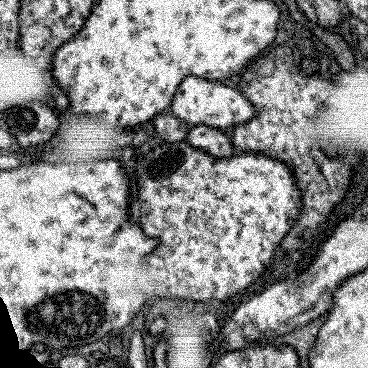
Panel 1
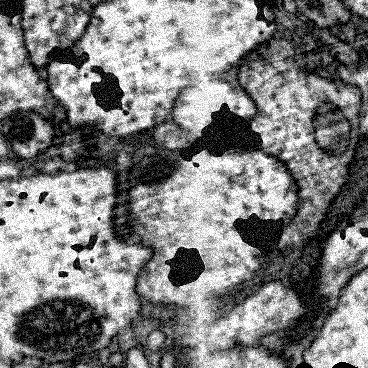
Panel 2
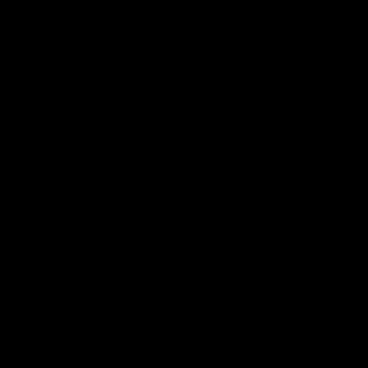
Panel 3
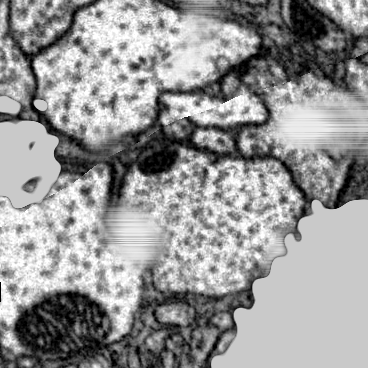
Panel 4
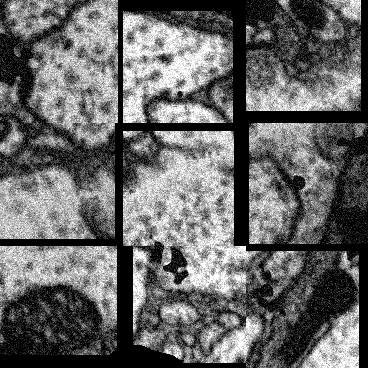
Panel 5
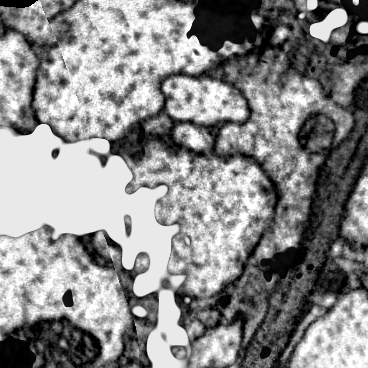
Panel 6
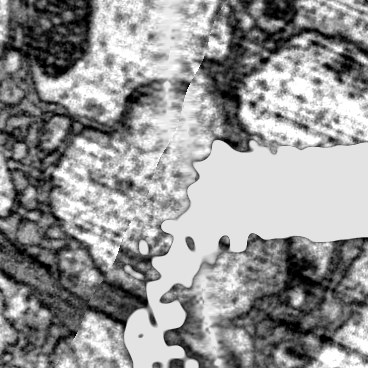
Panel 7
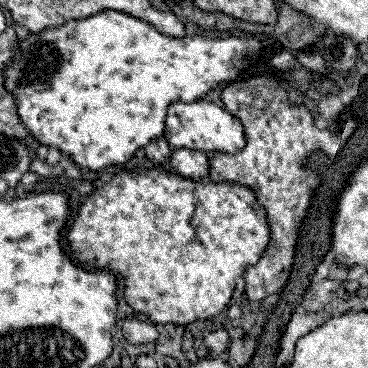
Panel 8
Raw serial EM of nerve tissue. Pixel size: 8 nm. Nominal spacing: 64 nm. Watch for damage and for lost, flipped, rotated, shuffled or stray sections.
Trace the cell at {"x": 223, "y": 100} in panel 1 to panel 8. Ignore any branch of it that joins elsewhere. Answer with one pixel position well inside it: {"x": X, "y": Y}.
{"x": 208, "y": 127}

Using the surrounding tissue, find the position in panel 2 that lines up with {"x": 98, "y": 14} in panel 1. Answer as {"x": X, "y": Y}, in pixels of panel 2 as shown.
{"x": 98, "y": 20}

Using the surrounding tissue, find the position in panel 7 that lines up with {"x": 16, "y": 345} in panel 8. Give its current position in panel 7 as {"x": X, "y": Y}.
{"x": 71, "y": 6}

